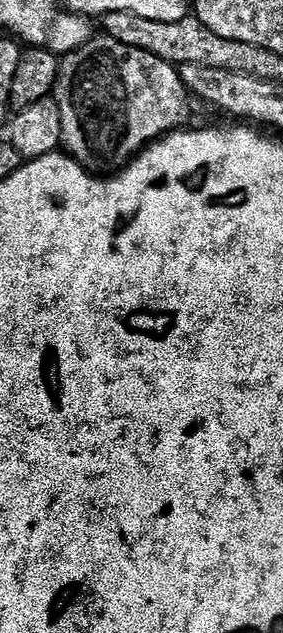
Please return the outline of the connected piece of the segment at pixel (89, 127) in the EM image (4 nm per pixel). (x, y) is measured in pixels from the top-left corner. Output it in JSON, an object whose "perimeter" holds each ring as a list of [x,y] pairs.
{"perimeter":[[[105,34],[61,57],[52,99],[60,106],[65,155],[91,174],[117,174],[155,140],[185,129],[192,103],[175,65]]]}

